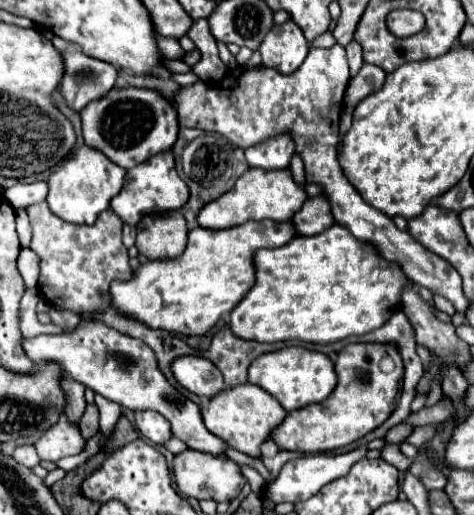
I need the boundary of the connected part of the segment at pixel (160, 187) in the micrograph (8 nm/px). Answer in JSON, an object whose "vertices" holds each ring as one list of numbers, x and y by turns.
{"vertices":[[161,152,161,154,155,154,153,158,149,158,147,162,127,170,125,184,123,184,121,192,111,200,111,210,123,220,123,224,137,226,137,222,143,216,157,214,157,212,181,210,187,200,189,200,189,190,175,170,173,154]]}

